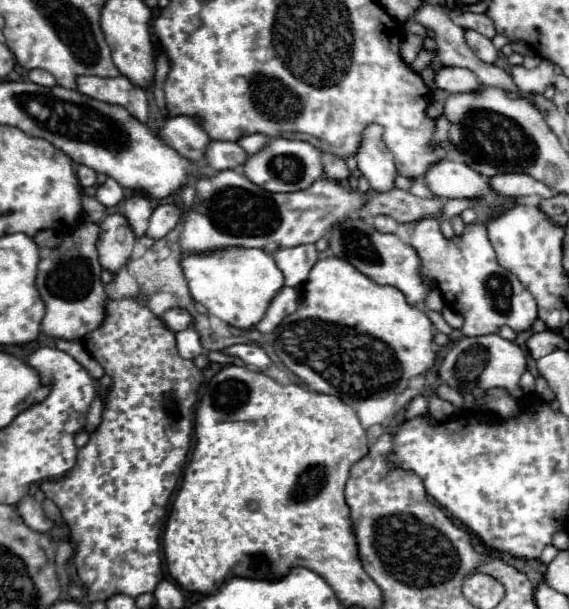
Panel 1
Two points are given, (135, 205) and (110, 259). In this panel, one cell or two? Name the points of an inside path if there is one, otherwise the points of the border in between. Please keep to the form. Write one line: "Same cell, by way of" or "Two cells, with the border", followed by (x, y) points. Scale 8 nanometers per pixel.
Two cells, with the border (122, 214), (126, 217), (126, 220), (129, 222), (129, 227), (133, 230), (133, 233), (135, 234), (135, 237), (138, 240)

